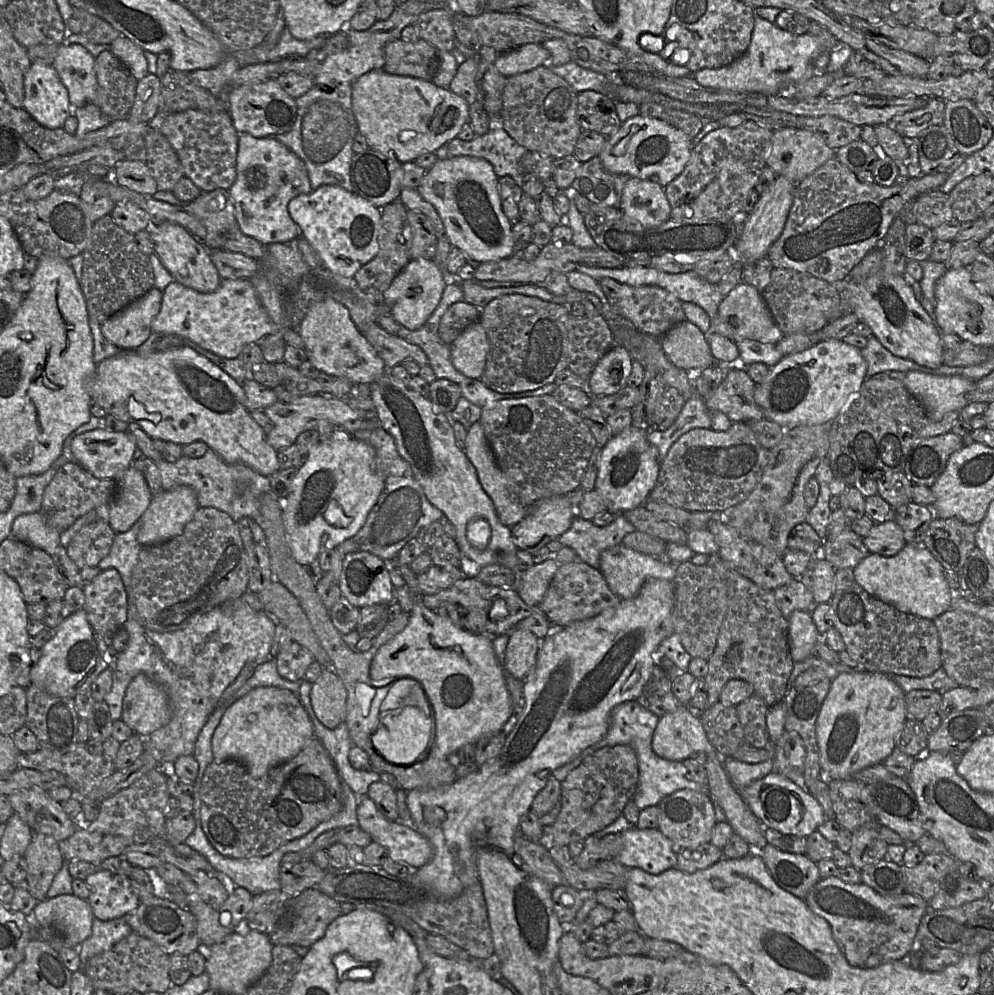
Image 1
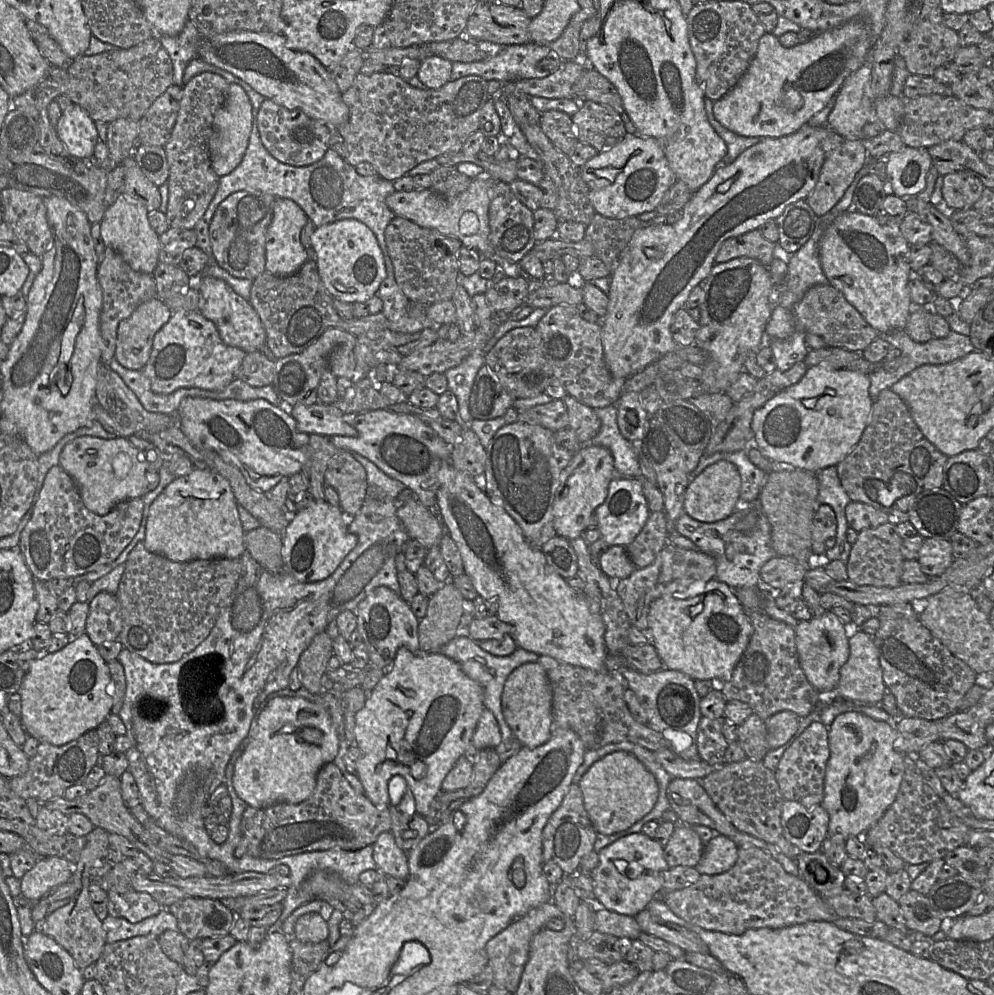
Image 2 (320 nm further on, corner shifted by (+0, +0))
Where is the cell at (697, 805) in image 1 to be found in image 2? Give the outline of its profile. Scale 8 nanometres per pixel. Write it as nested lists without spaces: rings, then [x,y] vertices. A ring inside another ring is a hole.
[[[677,823],[673,834],[664,847],[664,859],[670,867],[695,867],[705,845],[692,826]]]

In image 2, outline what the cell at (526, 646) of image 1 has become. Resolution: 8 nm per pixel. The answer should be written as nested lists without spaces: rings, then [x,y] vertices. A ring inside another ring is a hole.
[[[539,662],[525,663],[507,677],[502,693],[502,713],[522,747],[537,748],[550,739],[554,729],[552,689]]]

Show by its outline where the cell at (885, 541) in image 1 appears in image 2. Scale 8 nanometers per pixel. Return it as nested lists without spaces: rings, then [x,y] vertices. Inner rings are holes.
[[[943,538],[924,539],[916,560],[929,578],[943,574],[954,560],[950,541]]]

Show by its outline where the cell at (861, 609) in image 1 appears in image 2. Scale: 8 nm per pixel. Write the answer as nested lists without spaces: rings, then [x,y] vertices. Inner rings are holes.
[[[881,606],[877,617],[880,627],[874,635],[879,651],[883,681],[907,718],[939,721],[958,711],[963,697],[975,684],[977,674],[955,657],[920,620],[910,621],[896,614],[890,606]]]

